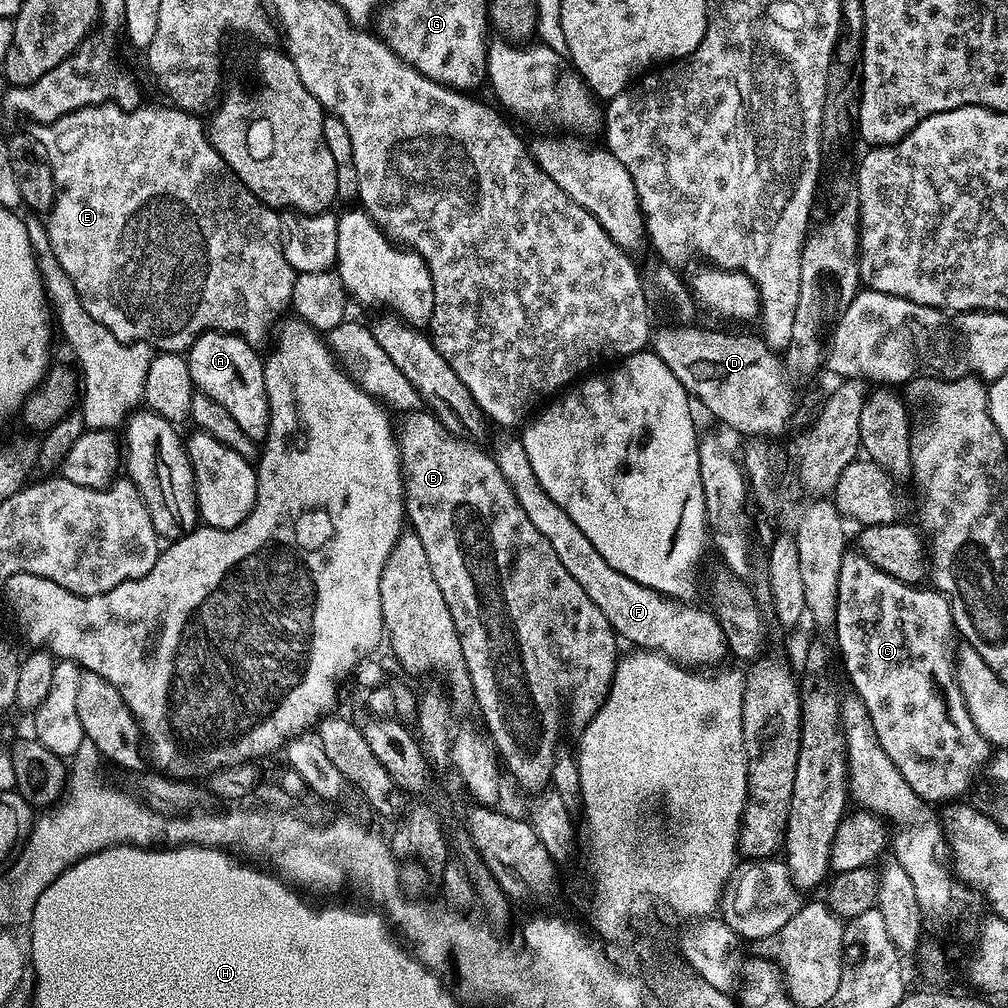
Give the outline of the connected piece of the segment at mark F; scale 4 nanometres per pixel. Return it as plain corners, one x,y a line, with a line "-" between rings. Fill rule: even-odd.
500,434
497,438
492,455
496,459
497,466
502,470
506,482
514,490
522,510
538,526
540,533
554,546
554,554
562,558
562,566
574,574
574,578
586,594
606,614
606,618
612,623
617,637
628,640
641,640
641,645
652,650
659,650
665,654
671,654
677,661
684,661
692,666
704,666
700,664
712,664
720,660
724,655
729,655
728,637
726,628
715,615
712,616
704,608
699,608
699,603
674,600
670,596
664,596
655,592
652,588
644,588
638,582
626,578
618,570
614,570
594,550
590,538
570,522
566,510
542,490
538,478
534,474
534,466
530,466
530,458
526,458
525,447
514,434

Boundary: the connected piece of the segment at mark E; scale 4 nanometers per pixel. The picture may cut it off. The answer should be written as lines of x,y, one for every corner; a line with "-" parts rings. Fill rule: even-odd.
116,102
87,104
85,108
74,110
52,124
40,122
35,125
37,127
36,132
34,131
35,143
42,149
43,155
52,166
52,177
56,187
52,207
46,216
47,247
52,248
53,254
56,255
53,256
55,263
59,264
60,269
70,278
86,314
102,322
102,326
106,326
106,330
110,330
110,334
114,334
114,338
118,338
123,344
151,344
156,350
183,353
192,347
197,336
215,330
235,332
246,343
260,346
267,338
268,331
270,336
274,325
285,315
283,312
289,311
294,282
298,275
284,253
286,232
283,227
280,229
281,213
277,209
269,208
236,177
231,166
212,144
205,121
200,121
199,115
185,112
184,109
175,106
144,107
121,108

